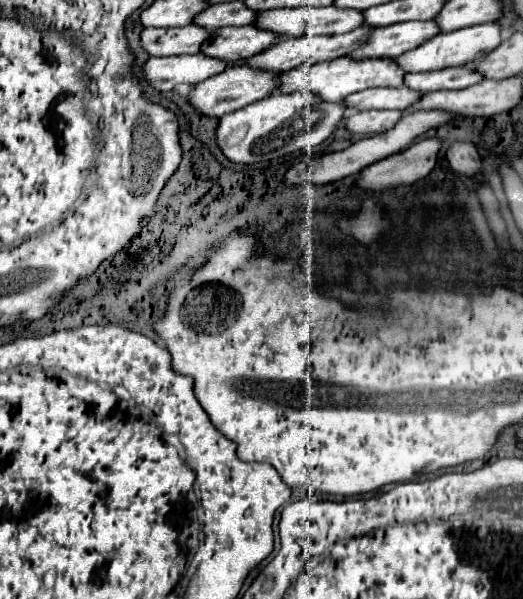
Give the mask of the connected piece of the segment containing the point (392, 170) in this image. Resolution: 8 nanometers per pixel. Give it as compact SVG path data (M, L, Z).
M424 138L406 150L364 168L358 174L358 186L366 190L382 190L388 186L412 184L420 178L426 178L436 164L440 148L440 138Z

